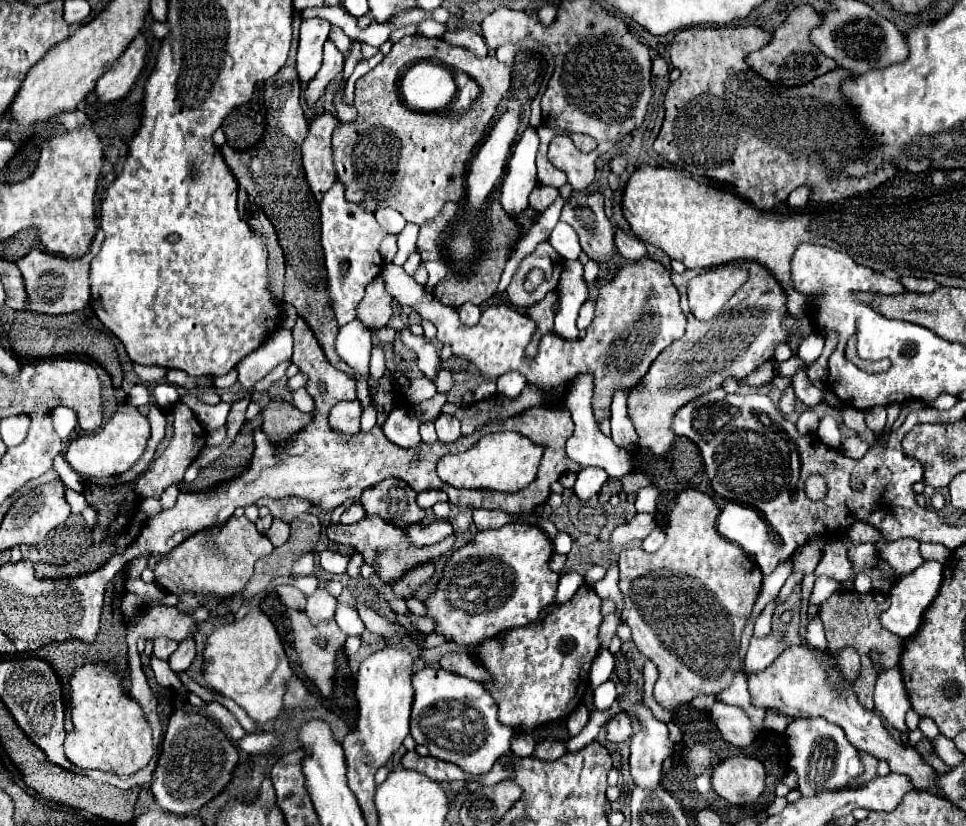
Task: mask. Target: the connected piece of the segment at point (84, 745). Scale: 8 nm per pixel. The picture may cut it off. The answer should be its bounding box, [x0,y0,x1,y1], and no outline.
[64,665,152,777]

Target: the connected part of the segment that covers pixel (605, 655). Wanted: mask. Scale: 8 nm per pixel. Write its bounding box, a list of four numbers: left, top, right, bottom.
[590,649,614,689]

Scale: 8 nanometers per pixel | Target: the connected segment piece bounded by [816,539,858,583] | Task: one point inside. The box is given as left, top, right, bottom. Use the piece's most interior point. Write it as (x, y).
(835, 563)

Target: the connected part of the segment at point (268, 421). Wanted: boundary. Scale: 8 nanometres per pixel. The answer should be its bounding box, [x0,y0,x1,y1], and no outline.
[262,399,312,443]

